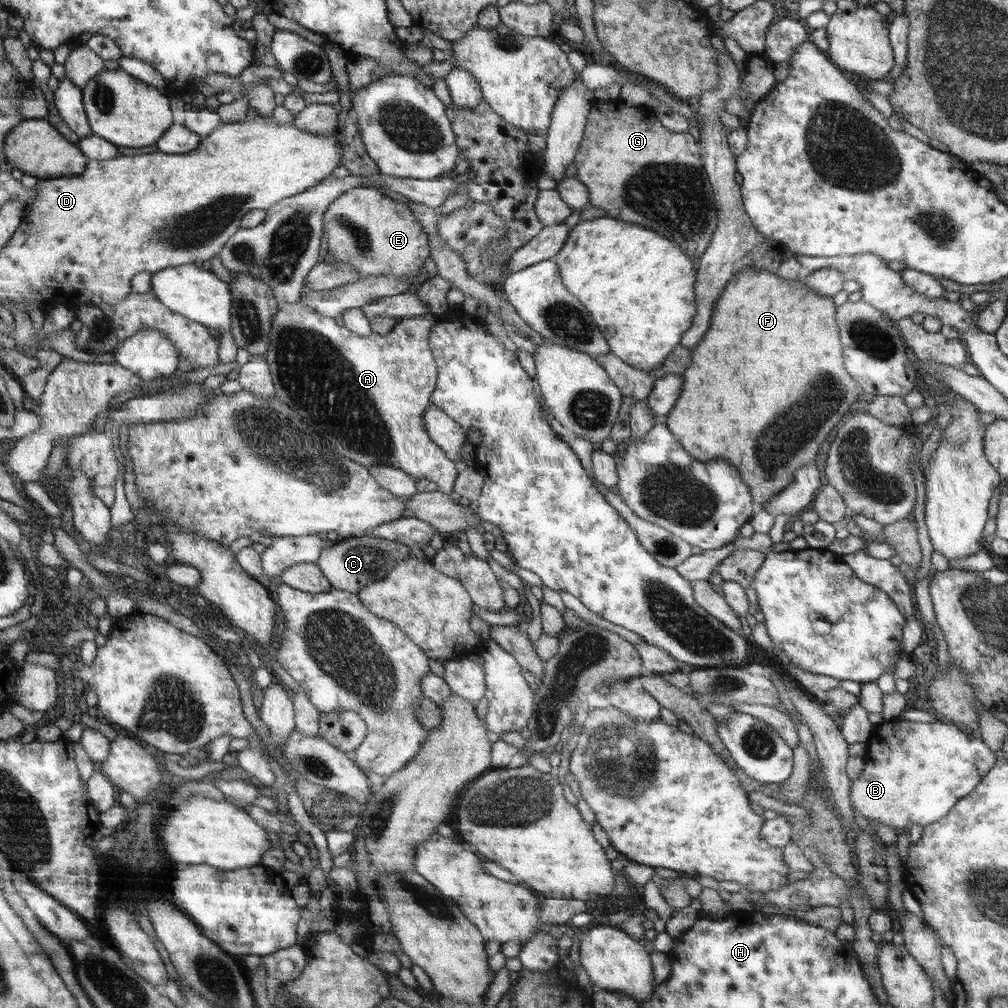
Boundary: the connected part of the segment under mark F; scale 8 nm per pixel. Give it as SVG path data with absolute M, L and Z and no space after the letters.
M751 269L734 277L722 292L721 298L716 310L718 314L714 314L714 322L710 324L706 338L702 338L702 342L694 348L694 360L688 366L688 370L682 372L684 392L678 397L675 408L672 408L665 417L665 423L675 436L678 434L678 442L682 442L682 446L686 446L686 450L690 450L690 454L694 454L694 458L698 458L700 462L708 462L708 460L730 462L748 484L757 510L763 510L761 507L766 502L770 502L770 498L774 498L778 492L785 490L786 486L793 484L798 469L812 462L812 458L818 454L820 444L826 440L830 430L842 420L842 416L850 410L850 404L858 398L860 388L858 388L859 384L854 382L852 375L846 372L846 366L844 366L843 346L836 320L834 320L834 314L836 314L834 302L822 294L816 294L804 281L785 280L766 270Z

